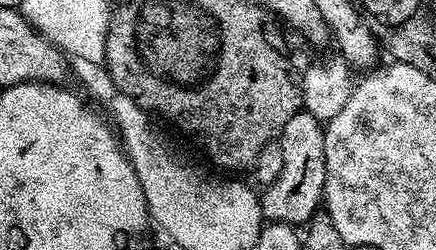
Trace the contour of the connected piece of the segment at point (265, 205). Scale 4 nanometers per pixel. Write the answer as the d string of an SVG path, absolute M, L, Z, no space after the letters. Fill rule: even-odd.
M303 110L296 112L294 118L286 122L278 137L284 159L282 174L278 174L276 181L265 187L260 196L260 210L265 221L304 226L317 215L324 198L326 182L324 129L322 121Z

